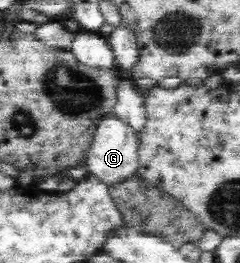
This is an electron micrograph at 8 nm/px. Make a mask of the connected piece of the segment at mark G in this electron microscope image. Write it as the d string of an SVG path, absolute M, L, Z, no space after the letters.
M106 116L98 123L91 145L87 148L86 163L89 175L98 178L108 188L129 180L139 170L137 136L117 117Z

